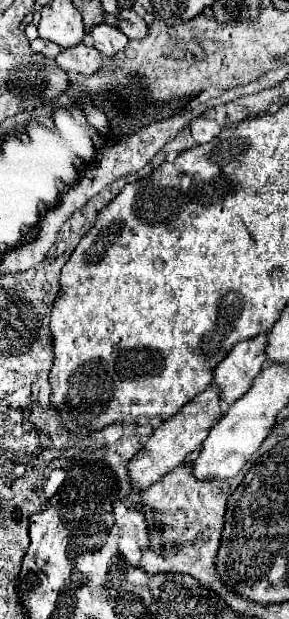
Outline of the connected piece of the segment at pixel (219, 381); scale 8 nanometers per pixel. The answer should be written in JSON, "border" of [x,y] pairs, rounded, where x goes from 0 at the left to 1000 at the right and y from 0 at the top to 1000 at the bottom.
{"border":[[[920,538],[886,541],[858,551],[830,551],[740,596],[740,622],[768,625],[768,645],[789,654],[824,648],[872,625],[872,616],[907,599],[907,590],[920,583],[920,554]]]}

